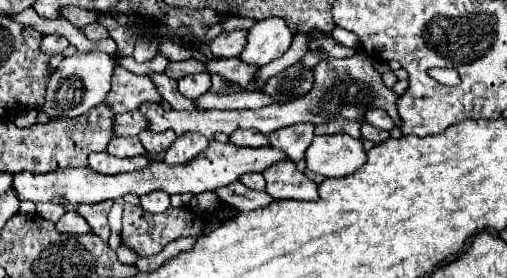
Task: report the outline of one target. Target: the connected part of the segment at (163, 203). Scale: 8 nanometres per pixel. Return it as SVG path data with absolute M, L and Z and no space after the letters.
M154 191L150 195L140 197L140 205L148 213L164 213L170 207L170 197L164 191Z

